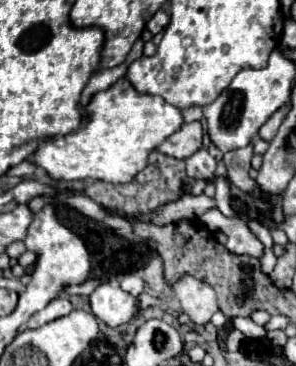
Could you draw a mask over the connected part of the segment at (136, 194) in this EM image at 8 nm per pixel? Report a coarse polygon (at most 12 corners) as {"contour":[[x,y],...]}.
{"contour":[[149,155],[139,181],[95,181],[85,195],[123,213],[149,213],[181,195],[185,161]]}

